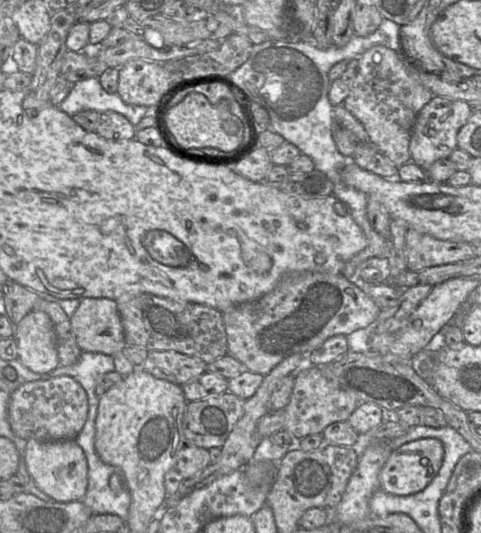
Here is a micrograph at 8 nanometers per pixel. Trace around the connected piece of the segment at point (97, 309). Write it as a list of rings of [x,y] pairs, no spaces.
[[[83,298],[70,322],[83,352],[113,356],[127,345],[118,305],[113,299]]]

